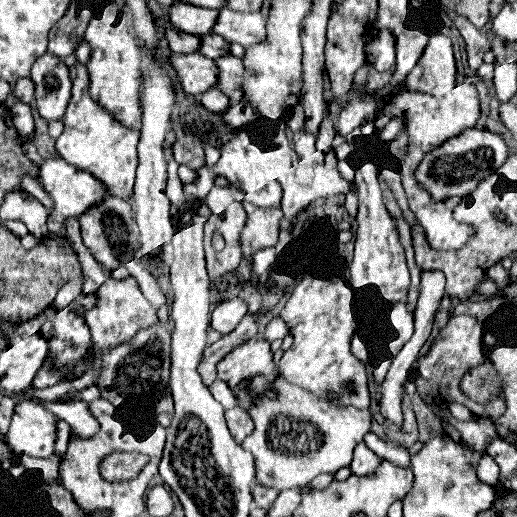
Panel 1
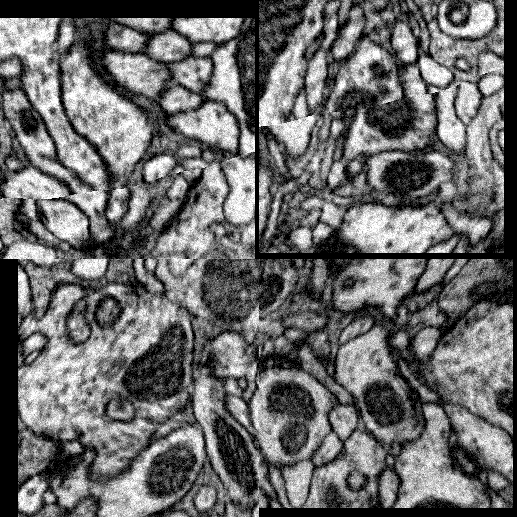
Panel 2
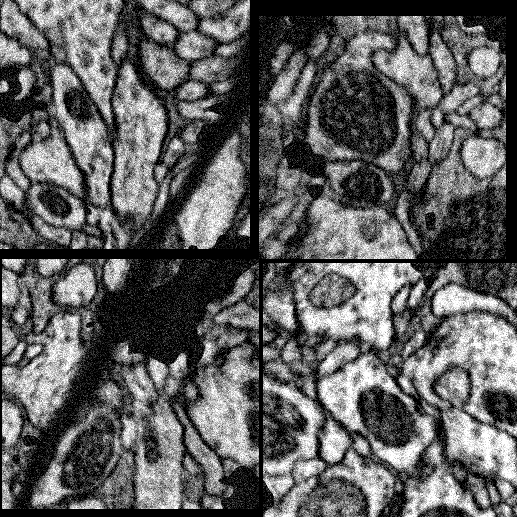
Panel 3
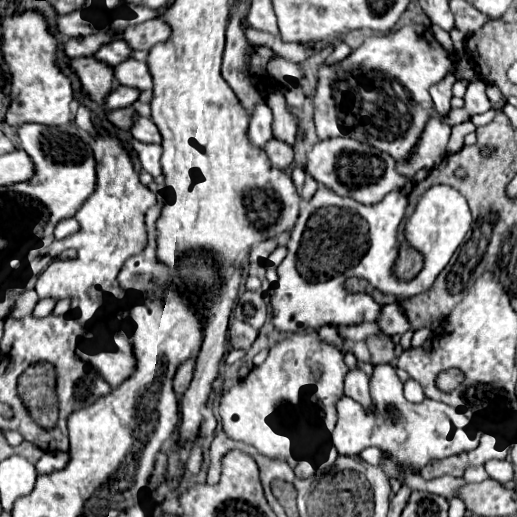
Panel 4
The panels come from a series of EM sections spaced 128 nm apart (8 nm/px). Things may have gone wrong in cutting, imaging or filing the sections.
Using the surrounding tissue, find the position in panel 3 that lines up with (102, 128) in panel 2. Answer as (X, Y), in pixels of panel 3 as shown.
(140, 113)

